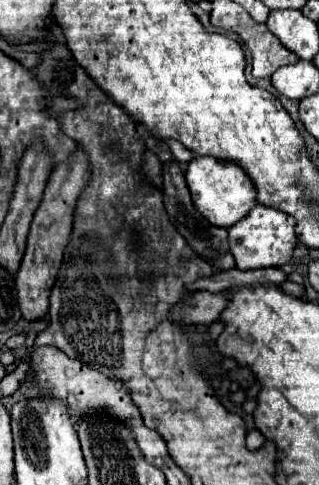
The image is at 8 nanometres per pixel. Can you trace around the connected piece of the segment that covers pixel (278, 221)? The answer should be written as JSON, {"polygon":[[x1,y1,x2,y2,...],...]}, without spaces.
{"polygon":[[255,204,251,212,239,222,235,222,231,228,227,228,227,232,229,232,229,248,231,254,235,256,235,264,239,270,271,268,271,266,287,264,297,244,295,220,281,210,261,206,261,204]]}

